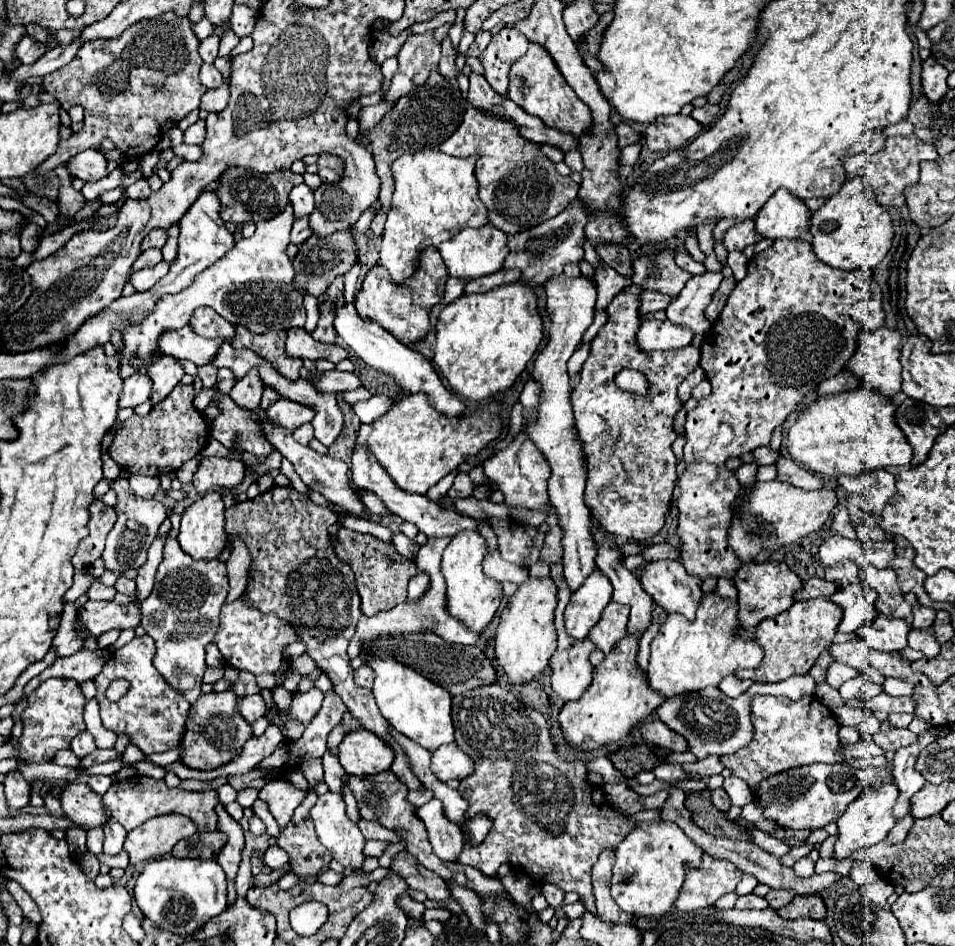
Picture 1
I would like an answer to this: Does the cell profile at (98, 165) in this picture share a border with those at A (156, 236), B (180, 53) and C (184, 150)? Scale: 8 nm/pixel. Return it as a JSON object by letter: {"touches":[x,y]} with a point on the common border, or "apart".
{"A":"apart","B":{"touches":[79,152]},"C":"apart"}

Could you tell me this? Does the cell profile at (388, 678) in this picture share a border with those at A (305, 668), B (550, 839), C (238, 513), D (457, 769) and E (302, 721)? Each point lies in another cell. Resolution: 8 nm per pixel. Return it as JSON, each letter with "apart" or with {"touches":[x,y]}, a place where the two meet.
{"A":"apart","B":{"touches":[452,720]},"C":{"touches":[379,708]},"D":{"touches":[443,744]},"E":"apart"}

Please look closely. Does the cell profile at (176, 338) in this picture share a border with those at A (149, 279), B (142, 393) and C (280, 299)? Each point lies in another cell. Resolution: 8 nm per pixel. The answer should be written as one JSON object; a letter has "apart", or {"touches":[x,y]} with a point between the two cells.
{"A":"apart","B":"apart","C":{"touches":[165,330]}}

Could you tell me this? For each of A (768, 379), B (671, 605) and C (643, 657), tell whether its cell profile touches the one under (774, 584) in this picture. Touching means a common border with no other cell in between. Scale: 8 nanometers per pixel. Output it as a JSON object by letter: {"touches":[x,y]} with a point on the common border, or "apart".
{"A":{"touches":[736,573]},"B":"apart","C":"apart"}

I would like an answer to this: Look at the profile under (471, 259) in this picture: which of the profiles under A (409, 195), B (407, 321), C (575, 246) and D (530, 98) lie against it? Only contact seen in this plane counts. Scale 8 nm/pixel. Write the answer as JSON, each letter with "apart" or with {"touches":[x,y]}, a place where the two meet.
{"A":{"touches":[461,230]},"B":{"touches":[442,261]},"C":{"touches":[508,252]},"D":"apart"}

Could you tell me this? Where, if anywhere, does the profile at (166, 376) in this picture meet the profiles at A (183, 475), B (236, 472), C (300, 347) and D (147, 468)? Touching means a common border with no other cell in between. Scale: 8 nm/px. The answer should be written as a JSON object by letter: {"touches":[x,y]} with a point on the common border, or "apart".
{"A":"apart","B":"apart","C":"apart","D":{"touches":[166,395]}}

